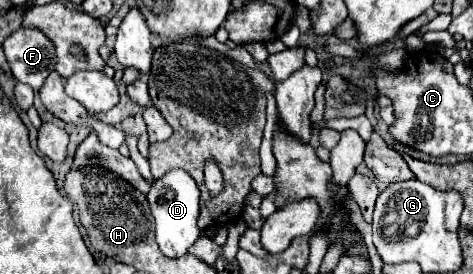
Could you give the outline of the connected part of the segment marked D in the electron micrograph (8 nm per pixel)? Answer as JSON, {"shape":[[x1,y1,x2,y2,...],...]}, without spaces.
{"shape":[[180,168,166,172,160,180,152,184,152,190,148,192,148,202,152,208,152,214,156,218,156,240,164,256,168,258,180,258,188,252,188,248,198,240,200,228,198,228,198,202,200,202,200,190,196,182]]}

